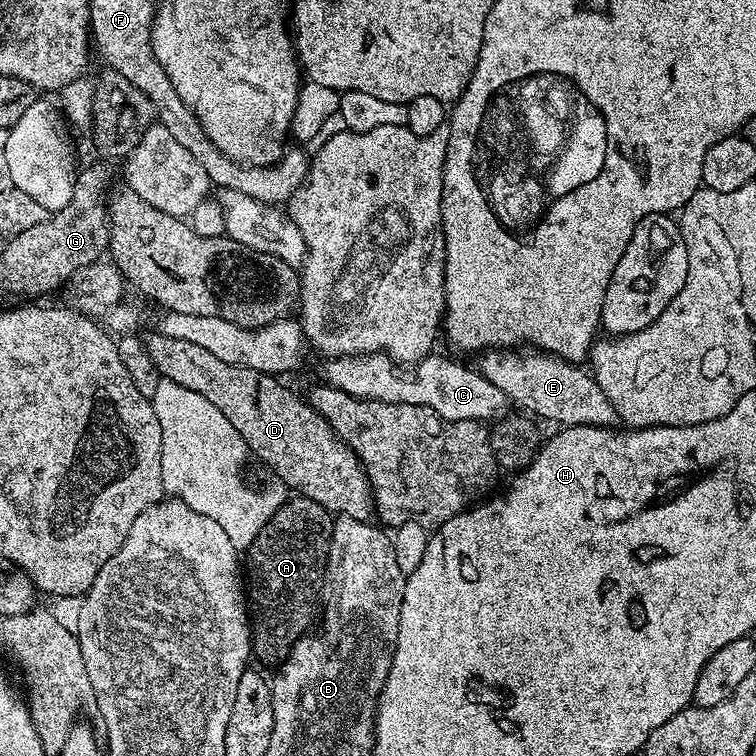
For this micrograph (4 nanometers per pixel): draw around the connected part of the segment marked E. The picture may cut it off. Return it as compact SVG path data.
M516 350L485 351L479 357L479 360L481 360L480 364L478 364L478 371L490 382L494 382L494 386L498 386L498 390L502 390L513 405L521 404L525 408L521 408L525 413L531 414L536 418L541 416L544 420L553 420L556 426L589 424L599 428L614 428L621 423L621 418L614 406L614 402L610 402L610 398L606 398L602 386L596 381L595 375L591 371L585 370L583 372L580 369L583 367L567 360L561 360L558 356L545 354L540 350L524 351L528 352L516 353Z

